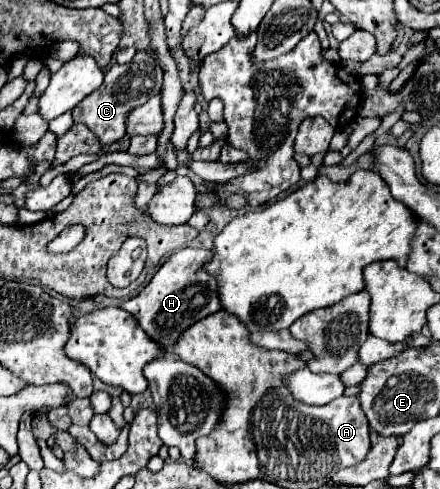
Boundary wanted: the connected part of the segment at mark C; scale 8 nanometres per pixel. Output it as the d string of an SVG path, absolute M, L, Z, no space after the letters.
M137 49L131 63L125 63L125 65L115 63L105 73L103 85L97 91L93 91L89 97L85 97L85 101L81 101L81 105L77 105L77 109L71 111L73 121L87 123L89 129L93 129L93 133L99 137L101 143L115 143L127 133L125 131L127 115L133 109L137 109L139 105L143 105L149 97L159 95L161 93L161 83L163 83L161 65L157 65L157 61L153 59L153 55L149 51Z

